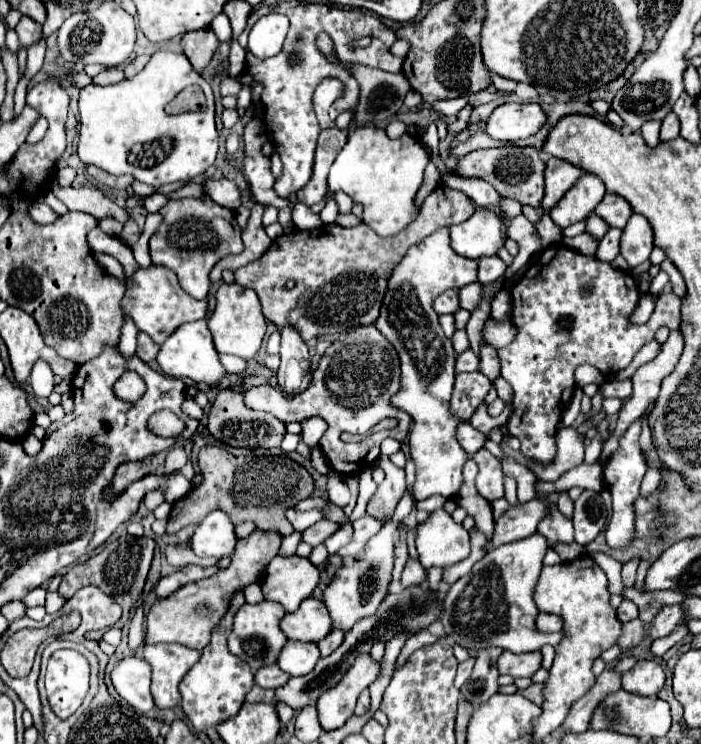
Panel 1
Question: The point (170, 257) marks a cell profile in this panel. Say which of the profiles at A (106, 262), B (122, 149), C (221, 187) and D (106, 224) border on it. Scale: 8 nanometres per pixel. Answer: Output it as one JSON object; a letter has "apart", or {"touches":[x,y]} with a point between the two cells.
{"A":"apart","B":"apart","C":{"touches":[218,203]},"D":"apart"}

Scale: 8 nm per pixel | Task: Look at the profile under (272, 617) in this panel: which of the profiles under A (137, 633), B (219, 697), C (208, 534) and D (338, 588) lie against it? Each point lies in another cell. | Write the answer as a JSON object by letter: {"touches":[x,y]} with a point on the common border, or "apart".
{"A":"apart","B":{"touches":[227,641]},"C":"apart","D":"apart"}

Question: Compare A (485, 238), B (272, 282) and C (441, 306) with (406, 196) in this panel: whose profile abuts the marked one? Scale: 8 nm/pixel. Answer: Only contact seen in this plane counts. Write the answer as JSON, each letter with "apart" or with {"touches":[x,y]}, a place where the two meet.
{"A":"apart","B":{"touches":[394,234]},"C":"apart"}

